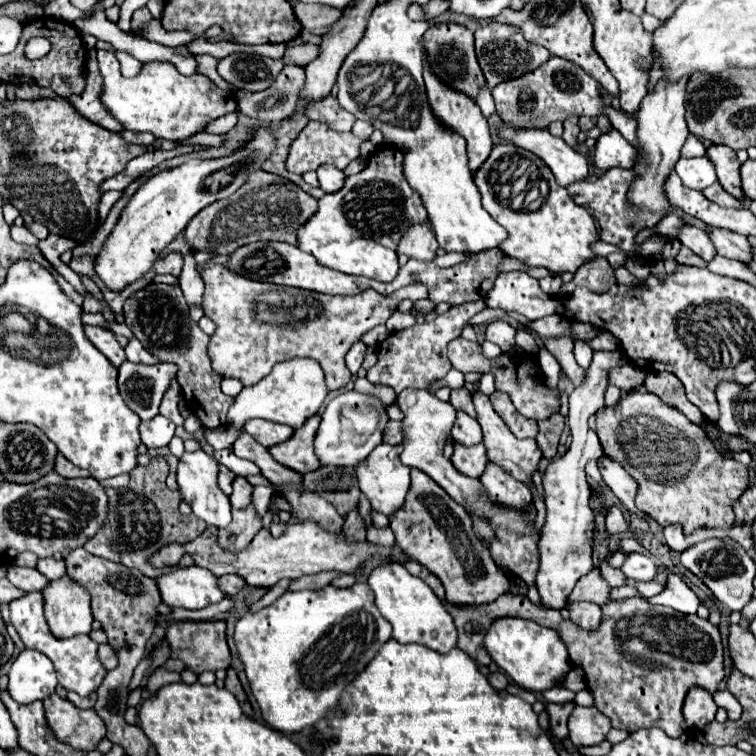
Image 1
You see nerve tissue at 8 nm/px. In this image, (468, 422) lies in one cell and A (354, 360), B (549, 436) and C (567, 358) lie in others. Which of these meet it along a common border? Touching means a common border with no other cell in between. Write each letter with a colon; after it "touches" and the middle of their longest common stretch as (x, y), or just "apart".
A: apart
B: apart
C: apart

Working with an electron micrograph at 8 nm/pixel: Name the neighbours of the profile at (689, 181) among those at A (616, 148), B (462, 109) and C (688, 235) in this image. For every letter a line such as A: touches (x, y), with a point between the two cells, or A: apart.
A: apart
B: apart
C: apart

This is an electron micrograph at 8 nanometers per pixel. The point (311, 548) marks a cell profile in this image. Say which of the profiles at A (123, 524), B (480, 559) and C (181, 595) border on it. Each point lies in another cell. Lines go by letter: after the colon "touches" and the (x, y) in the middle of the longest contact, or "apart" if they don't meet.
A: touches (197, 537)
B: touches (400, 548)
C: touches (207, 570)

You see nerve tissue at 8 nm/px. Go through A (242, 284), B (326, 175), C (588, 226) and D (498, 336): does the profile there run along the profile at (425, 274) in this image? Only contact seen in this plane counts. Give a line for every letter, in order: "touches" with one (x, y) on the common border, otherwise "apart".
A: touches (401, 287)
B: apart
C: touches (503, 251)
D: apart

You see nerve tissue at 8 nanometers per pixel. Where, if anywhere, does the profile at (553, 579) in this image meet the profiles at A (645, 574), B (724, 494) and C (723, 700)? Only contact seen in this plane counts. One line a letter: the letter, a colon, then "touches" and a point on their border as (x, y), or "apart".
A: apart
B: touches (599, 442)
C: apart

